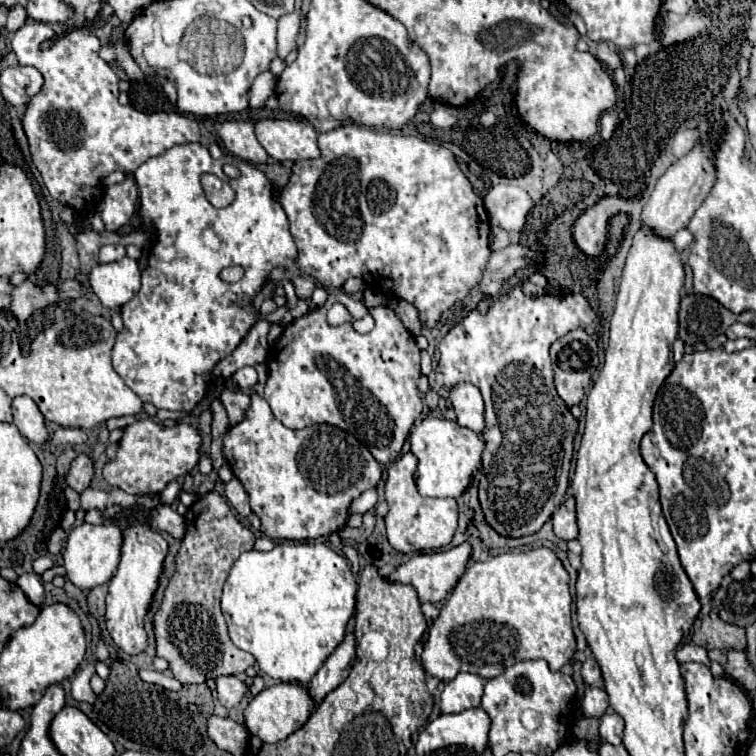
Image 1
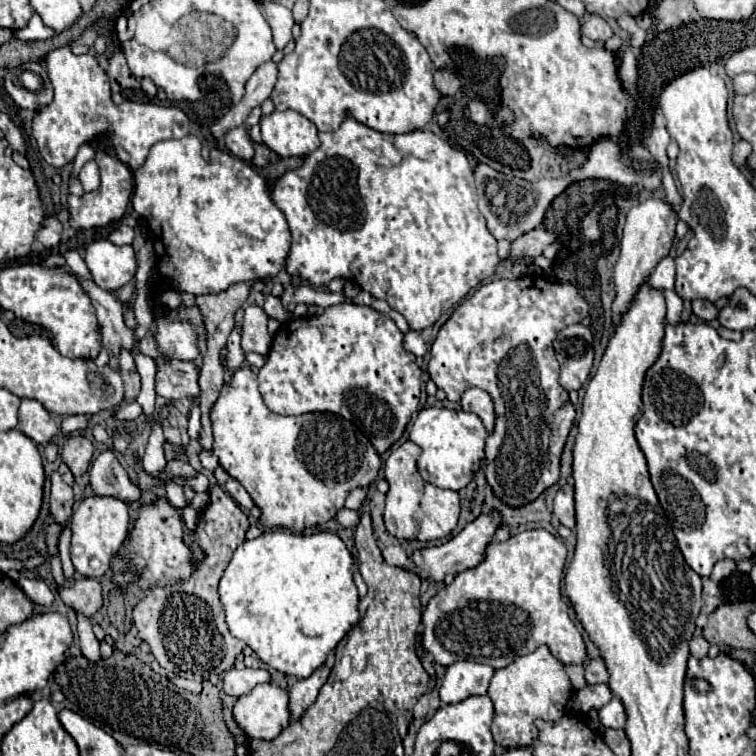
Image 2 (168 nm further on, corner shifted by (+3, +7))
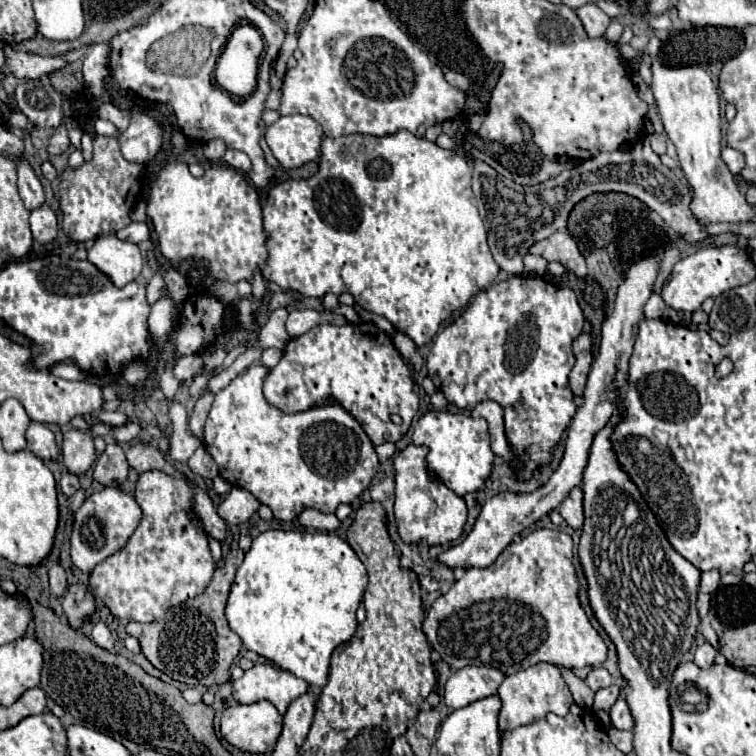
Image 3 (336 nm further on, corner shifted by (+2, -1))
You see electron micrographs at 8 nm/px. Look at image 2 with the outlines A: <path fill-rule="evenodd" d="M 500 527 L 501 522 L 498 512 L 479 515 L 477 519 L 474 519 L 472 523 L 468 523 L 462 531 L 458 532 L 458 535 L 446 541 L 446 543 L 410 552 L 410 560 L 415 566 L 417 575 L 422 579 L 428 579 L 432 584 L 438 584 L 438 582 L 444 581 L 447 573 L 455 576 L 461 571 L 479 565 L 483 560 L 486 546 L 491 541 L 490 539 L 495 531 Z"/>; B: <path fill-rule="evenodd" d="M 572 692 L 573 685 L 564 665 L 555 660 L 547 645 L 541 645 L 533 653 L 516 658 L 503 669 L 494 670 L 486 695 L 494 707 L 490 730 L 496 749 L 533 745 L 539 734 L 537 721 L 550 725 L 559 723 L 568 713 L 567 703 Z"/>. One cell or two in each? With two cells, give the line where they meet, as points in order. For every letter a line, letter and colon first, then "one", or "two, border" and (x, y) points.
A: one
B: one

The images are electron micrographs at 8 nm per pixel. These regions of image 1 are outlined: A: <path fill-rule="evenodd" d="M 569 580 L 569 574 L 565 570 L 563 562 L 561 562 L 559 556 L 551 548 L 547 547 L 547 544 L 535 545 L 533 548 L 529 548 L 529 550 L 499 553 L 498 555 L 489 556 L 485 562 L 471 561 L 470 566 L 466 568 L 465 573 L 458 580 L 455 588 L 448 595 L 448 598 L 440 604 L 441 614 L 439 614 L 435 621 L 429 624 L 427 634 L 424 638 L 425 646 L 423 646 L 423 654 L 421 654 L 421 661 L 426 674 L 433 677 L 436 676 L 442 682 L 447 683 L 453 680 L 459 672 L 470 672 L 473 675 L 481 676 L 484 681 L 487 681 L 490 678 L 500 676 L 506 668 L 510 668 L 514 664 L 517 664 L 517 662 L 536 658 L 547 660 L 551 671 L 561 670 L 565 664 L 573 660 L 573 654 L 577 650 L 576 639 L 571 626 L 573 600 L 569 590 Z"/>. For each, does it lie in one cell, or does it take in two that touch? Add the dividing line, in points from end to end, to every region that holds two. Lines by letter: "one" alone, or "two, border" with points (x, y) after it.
A: one

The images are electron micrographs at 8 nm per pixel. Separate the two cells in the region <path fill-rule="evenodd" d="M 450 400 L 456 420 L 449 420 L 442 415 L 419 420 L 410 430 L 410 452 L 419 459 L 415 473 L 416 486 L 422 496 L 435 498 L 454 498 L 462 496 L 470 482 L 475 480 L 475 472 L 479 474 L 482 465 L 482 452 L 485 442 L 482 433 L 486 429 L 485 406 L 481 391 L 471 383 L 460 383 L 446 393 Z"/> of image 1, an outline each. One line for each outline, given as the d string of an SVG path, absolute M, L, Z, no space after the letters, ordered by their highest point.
M460 383L446 393L454 411L456 422L482 435L486 429L485 406L481 391L471 383Z
M442 415L419 420L410 430L410 452L419 459L415 473L416 486L422 496L435 498L454 498L462 496L470 482L475 480L475 472L479 474L482 465L482 452L485 442L482 435L464 428L459 423Z

